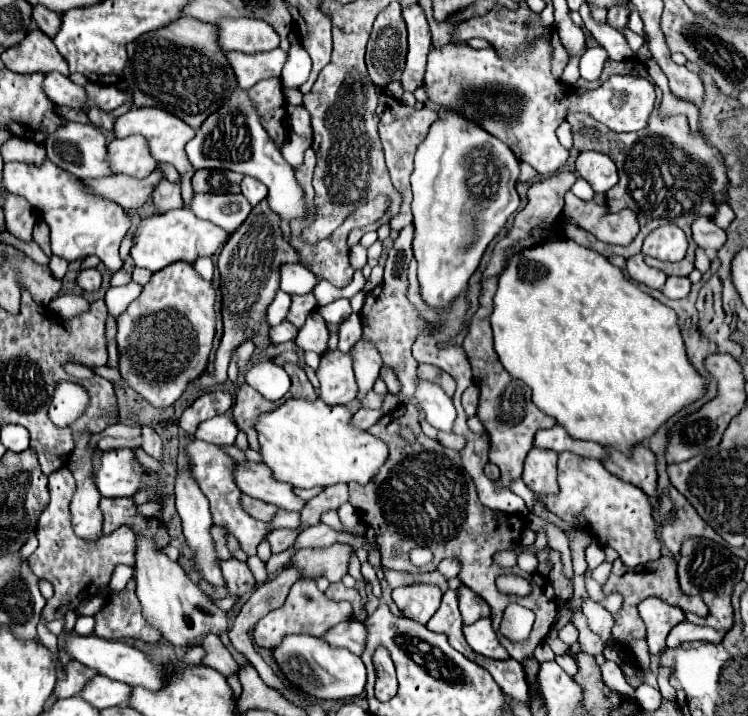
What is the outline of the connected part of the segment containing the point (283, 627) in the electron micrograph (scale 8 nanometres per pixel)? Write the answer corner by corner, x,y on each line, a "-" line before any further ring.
298,580
284,606
280,606
278,610
272,610
268,612
256,626
254,626
254,632
252,632
252,638
256,642
256,646
260,648
276,648
280,646
282,638
288,636
288,634
308,634
308,636
324,636
324,632
328,632
332,626
344,622
344,620
350,620
352,618
352,604
350,602
334,602
334,600
328,600
324,596
324,592
318,590
316,582
314,580

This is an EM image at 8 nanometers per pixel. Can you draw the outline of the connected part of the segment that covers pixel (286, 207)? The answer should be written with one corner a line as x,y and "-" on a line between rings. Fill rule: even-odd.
234,88
230,98
222,104
218,112
208,116
198,128
196,136
186,144
186,154
190,164
198,168
222,168
240,172
244,176
254,176
268,188
268,202
280,218
298,218
306,214
304,192
294,178
292,166
280,154
276,142
268,136
266,128
260,122
256,104
250,100
248,92

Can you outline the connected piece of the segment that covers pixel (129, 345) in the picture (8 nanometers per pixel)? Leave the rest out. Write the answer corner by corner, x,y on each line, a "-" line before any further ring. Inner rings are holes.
174,262
164,270
152,274
150,282
144,286
142,294
128,306
128,310
118,318
118,352
120,352
120,374
130,388
134,388
142,398
146,398
156,408
166,408
174,404
188,382
198,378
208,364
212,350
212,338
216,334
216,312
214,312
214,286
212,280
204,280
192,264
-
188,340
192,346
192,358
188,360

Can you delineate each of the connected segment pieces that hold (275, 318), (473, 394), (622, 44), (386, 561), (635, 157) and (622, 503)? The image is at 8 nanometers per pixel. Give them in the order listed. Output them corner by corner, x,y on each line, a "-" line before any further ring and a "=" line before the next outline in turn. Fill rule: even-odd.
282,290
276,292
274,300
270,302
270,306
266,308
266,316
264,320
268,322
268,326
276,326
284,320
284,314
288,314
288,306
290,306
290,296
284,294
=
472,384
472,386
468,386
466,390
464,390
464,394
462,394
462,404
464,404
464,410
466,410
466,414
468,416
474,416
476,414
476,408
478,408
478,390
476,390
476,386
=
586,4
580,6
580,14
582,14
586,30
598,40
598,44
608,52
608,56
612,60
626,60
626,58
630,58
630,46
628,46
626,38
618,30
610,28
608,24
598,24
590,16
590,8
=
402,402
396,410
388,412
386,416
380,418
368,432
376,438
382,438
388,444
388,458
384,466
378,470
376,476
368,484
350,484
350,504
360,512
360,520
370,526
378,540
380,540
380,552
382,552
382,566
398,572
408,572
408,574
422,574
422,572
432,572
436,570
438,562
444,558
454,558
460,562
460,582
468,588
472,588
480,598
484,598
490,608
492,608
492,626
498,632
504,608
510,602
522,604
530,608
536,614
534,630
530,638
522,644
510,642
506,636
498,634
500,644
508,650
508,654
518,660
520,664
526,658
534,656
536,646
548,636
554,625
554,618
558,612
556,606
556,596
554,588
548,578
542,578
540,574
526,574
518,566
514,568
500,568
494,564
492,554
498,550
506,548
518,548
520,546
520,534
526,528
526,520
520,516
514,516
514,526
512,526
512,516
510,518
498,518
494,520
494,510
484,510
476,498
476,488
472,486
472,478
464,474
460,454
454,450
444,448
440,442
430,440
422,428
420,428
420,418
418,418
418,408
410,402
-
402,426
410,426
412,432
416,434
416,444
406,444
400,436
398,430
-
416,546
430,548
434,552
434,560
424,566
416,568
408,560
408,552
-
500,574
514,574
530,580
532,592
528,596
514,596
514,594
500,594
496,588
496,578
=
657,99
655,102
654,111
648,120
648,128
644,128
640,132
616,134
608,128
600,128
600,134
602,134
600,140
590,140
580,134
574,136
574,148
578,152
598,150
614,160
620,180
616,186
612,186
606,192
606,204
612,212
622,210
622,208
630,208
638,214
640,232
634,238
634,242
628,246
614,246
614,244
606,244
606,242
596,240
584,228
572,226
572,222
564,222
562,226
564,226
566,238
576,240
578,244
588,246
590,250
596,250
606,258
612,254
622,256
622,258
632,258
632,256
640,254
642,242
652,232
652,228
676,222
676,218
678,218
678,226
686,232
688,242
690,242
684,260
680,260
676,264
662,264
654,258
646,258
646,262
654,268
660,268
666,276
688,276
694,270
694,248
696,248
696,244
690,238
692,218
696,218
698,214
712,216
716,212
718,194
720,194
720,200
724,200
728,178
726,178
724,160
720,158
720,152
714,150
712,146
708,146
702,136
690,134
686,116
675,115
662,118
657,110
660,102
661,99
-
708,168
712,168
712,170
708,170
=
568,452
558,454
558,484
558,496
538,496
524,486
521,478
512,482
510,490
524,498
529,511
536,501
540,501
550,508
552,514
568,524
572,524
572,518
576,514
582,514
588,520
588,526
596,534
598,542
602,546
612,546
626,566
638,566
660,556
660,542
656,538
652,506
648,502
648,496
638,486
610,474
596,458
584,458

